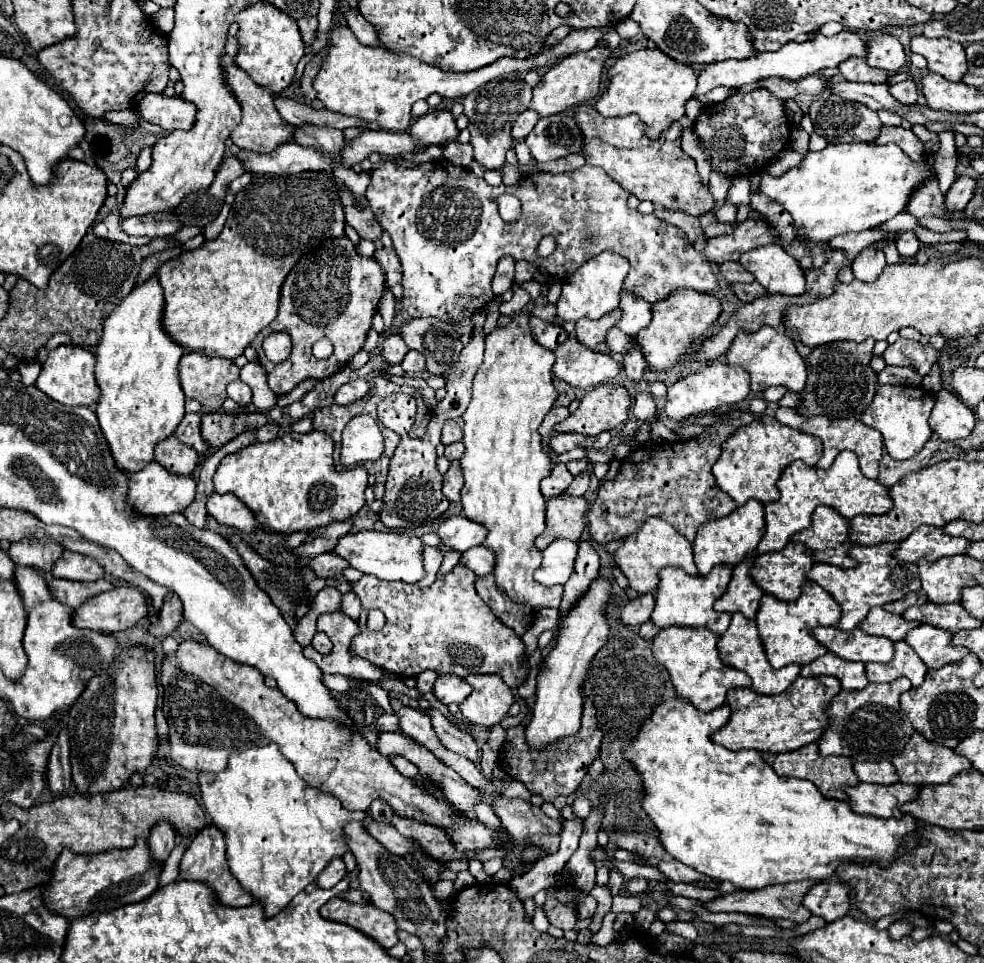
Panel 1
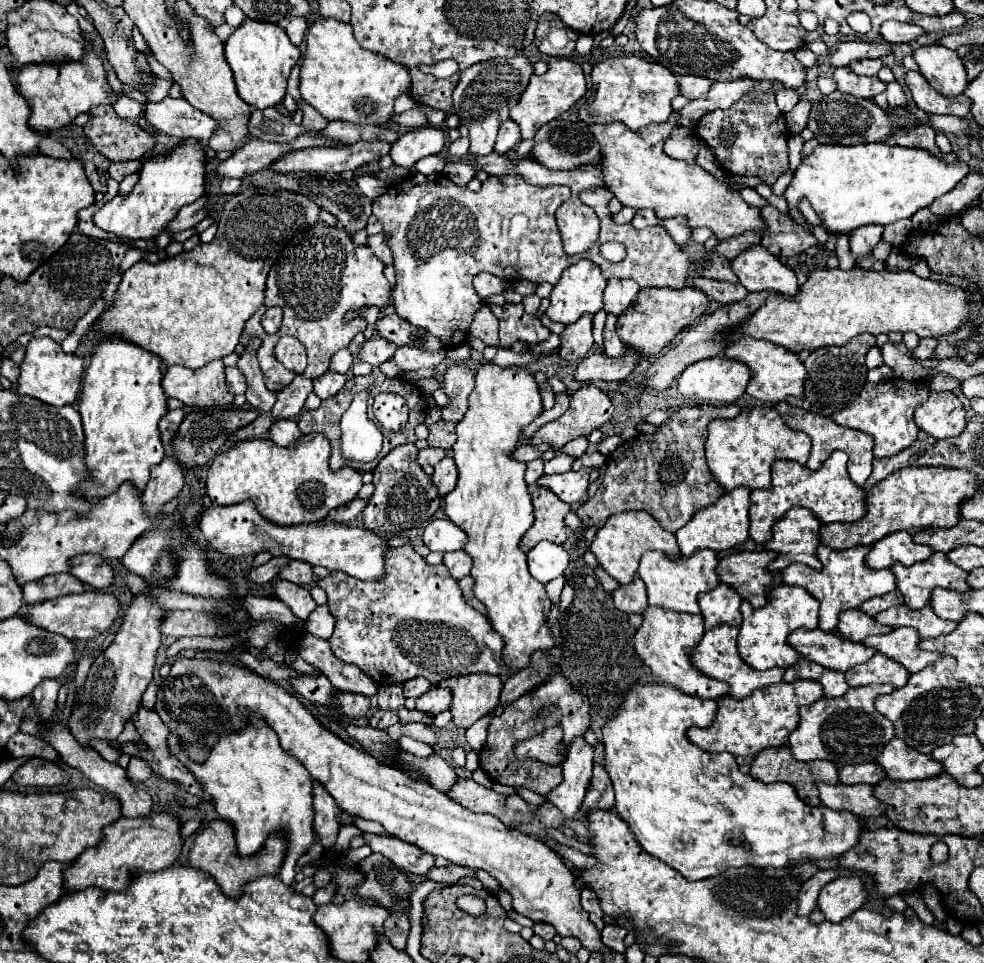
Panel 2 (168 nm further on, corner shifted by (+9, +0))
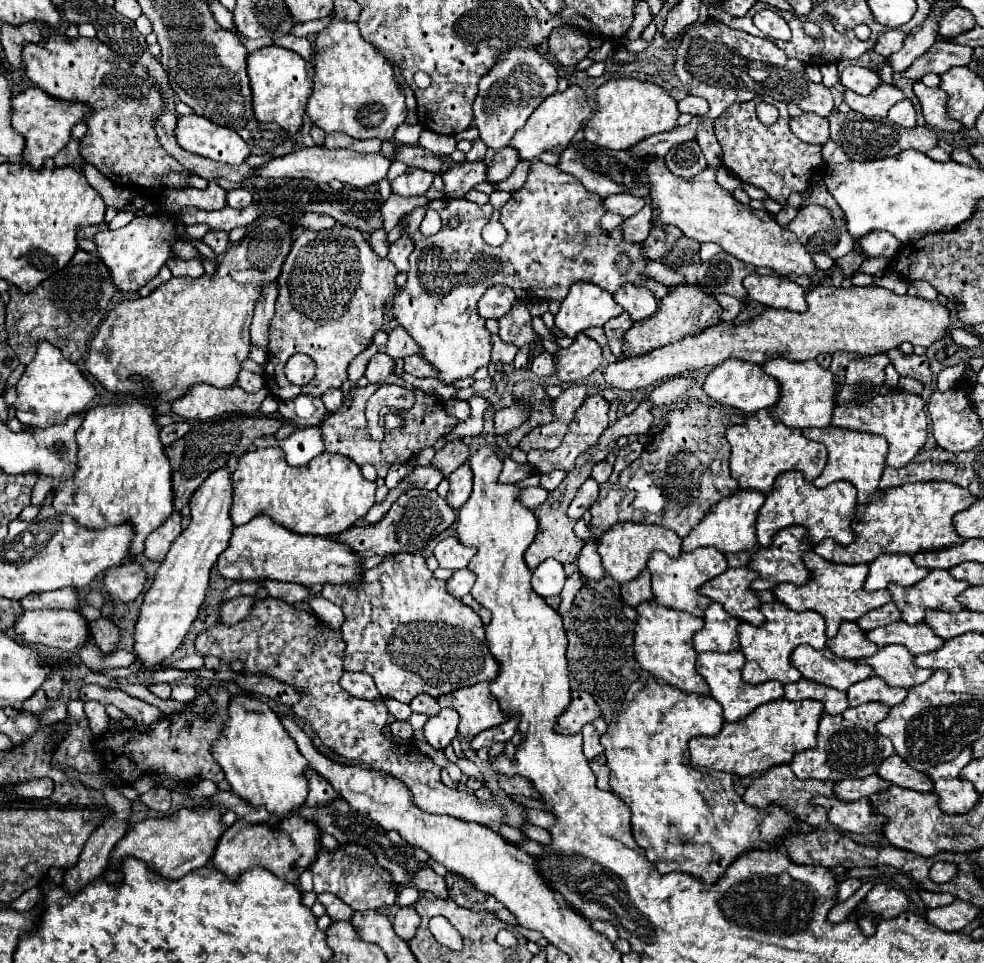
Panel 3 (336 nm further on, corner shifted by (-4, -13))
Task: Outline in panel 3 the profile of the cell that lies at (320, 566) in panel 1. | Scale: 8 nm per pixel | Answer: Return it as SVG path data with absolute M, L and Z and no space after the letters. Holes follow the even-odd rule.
M263 581L263 587L269 597L281 599L285 603L297 603L305 601L309 597L307 587L301 587L297 583L277 583L277 581Z

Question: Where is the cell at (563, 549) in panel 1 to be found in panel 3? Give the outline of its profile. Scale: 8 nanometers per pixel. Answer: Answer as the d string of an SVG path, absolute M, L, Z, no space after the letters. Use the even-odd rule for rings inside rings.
M547 559L545 563L541 563L535 571L533 571L533 579L531 579L531 587L537 595L541 597L551 597L551 595L559 595L565 583L565 569L561 563L557 563L555 559Z

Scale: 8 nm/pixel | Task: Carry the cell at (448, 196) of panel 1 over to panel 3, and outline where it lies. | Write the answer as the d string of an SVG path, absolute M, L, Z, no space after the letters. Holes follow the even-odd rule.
M533 163L533 169L523 185L523 189L515 191L513 195L519 195L519 201L515 197L511 197L503 207L501 207L501 225L507 231L507 241L499 247L489 247L483 243L481 237L481 229L487 225L487 221L493 215L493 207L491 203L487 205L475 205L469 203L465 199L437 199L429 203L429 209L437 211L441 215L443 227L437 235L433 237L425 237L419 231L419 225L425 217L423 207L411 211L407 215L407 229L405 233L413 237L415 241L415 249L409 255L409 277L407 283L397 291L397 295L391 301L391 309L393 315L397 319L397 323L413 337L413 341L421 347L421 355L425 361L429 361L435 369L437 369L437 379L445 385L453 385L459 379L471 377L480 367L486 367L491 361L491 333L485 329L485 319L477 315L477 301L483 295L483 291L487 291L489 287L501 283L507 285L515 291L517 299L521 301L529 300L535 297L538 300L547 301L563 301L569 287L573 283L595 283L601 289L615 293L617 287L621 287L621 283L635 283L635 285L643 285L649 287L657 299L663 299L663 295L669 291L665 285L655 283L651 279L645 279L641 273L645 269L647 259L641 253L641 243L639 245L629 245L629 243L615 243L605 231L599 229L599 219L605 213L603 207L603 197L599 197L597 193L587 191L573 175L567 175L563 171L559 171L557 167L551 167L547 163ZM459 215L461 217L461 225L457 229L451 229L447 225L449 217ZM619 255L627 255L631 261L631 267L627 273L621 275L621 271L617 269L617 257Z

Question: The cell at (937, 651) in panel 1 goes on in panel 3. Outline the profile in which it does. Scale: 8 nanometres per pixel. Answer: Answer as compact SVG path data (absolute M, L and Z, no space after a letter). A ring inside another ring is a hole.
M897 645L881 647L875 655L865 657L857 663L869 665L879 679L889 683L889 687L903 687L903 689L923 683L933 673L929 669L913 667L913 655L909 655L905 647Z

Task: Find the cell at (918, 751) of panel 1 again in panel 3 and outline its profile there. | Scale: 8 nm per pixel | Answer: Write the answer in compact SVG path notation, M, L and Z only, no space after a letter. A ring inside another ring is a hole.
M899 755L887 757L877 767L877 775L903 789L913 789L913 791L923 791L923 793L933 789L933 781L925 773L919 773L913 767L909 767Z

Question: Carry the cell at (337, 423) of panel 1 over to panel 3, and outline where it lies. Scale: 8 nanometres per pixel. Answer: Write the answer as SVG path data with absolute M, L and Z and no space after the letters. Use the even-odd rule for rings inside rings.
M373 385L351 387L351 391L345 395L343 405L321 423L321 431L323 431L325 451L327 453L341 453L345 457L351 457L357 465L371 464L377 469L379 477L385 477L393 463L407 463L421 449L433 447L439 437L449 435L451 429L459 423L453 415L449 415L443 409L443 403L437 397L415 389L415 399L417 401L415 401L413 409L409 409L409 411L405 411L405 415L401 415L403 417L403 425L399 429L389 431L387 437L381 443L375 443L367 435L367 419L365 413L363 413L367 399L371 395L373 395Z

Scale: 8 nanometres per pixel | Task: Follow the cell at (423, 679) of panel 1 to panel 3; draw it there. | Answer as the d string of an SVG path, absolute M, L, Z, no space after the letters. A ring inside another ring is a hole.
M417 695L411 703L411 709L413 709L413 713L423 713L423 715L427 715L427 717L433 717L433 715L437 715L439 713L439 707L437 707L437 701L431 697L431 695Z

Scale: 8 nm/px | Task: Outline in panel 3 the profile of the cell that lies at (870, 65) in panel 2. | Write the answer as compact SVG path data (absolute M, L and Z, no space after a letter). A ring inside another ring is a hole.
M849 65L841 73L841 85L857 95L869 95L881 83L875 71L869 71L859 65Z

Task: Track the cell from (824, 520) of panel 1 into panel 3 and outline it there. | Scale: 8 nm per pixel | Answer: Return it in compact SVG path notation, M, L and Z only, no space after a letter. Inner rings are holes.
M787 527L783 531L779 531L769 547L761 547L753 559L749 561L749 569L753 569L759 577L751 583L753 591L761 591L761 589L773 589L779 583L793 583L793 585L803 585L809 581L809 571L805 569L805 563L801 559L801 555L805 551L813 549L813 545L805 539L805 529L801 527Z

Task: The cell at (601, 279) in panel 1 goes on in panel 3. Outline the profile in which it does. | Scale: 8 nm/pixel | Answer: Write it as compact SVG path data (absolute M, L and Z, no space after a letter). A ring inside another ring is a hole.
M575 283L571 289L569 289L569 295L565 297L565 301L561 303L561 309L559 313L555 315L555 329L559 329L561 333L565 333L567 337L575 337L577 333L589 329L589 327L603 327L609 319L621 315L623 309L613 301L613 295L593 283Z

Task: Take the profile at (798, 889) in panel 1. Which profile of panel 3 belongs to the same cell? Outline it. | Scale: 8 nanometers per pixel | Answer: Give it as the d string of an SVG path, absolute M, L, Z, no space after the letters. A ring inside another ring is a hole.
M845 879L841 885L839 885L839 901L845 901L849 899L857 889L861 887L861 881L859 879Z

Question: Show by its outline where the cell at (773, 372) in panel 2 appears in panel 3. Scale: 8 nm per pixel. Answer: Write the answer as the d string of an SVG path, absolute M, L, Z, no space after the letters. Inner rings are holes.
M773 359L763 363L763 371L773 375L781 383L781 397L771 413L781 419L787 427L829 427L835 407L835 375L829 369L823 369L815 359L805 363L793 363L787 359Z

